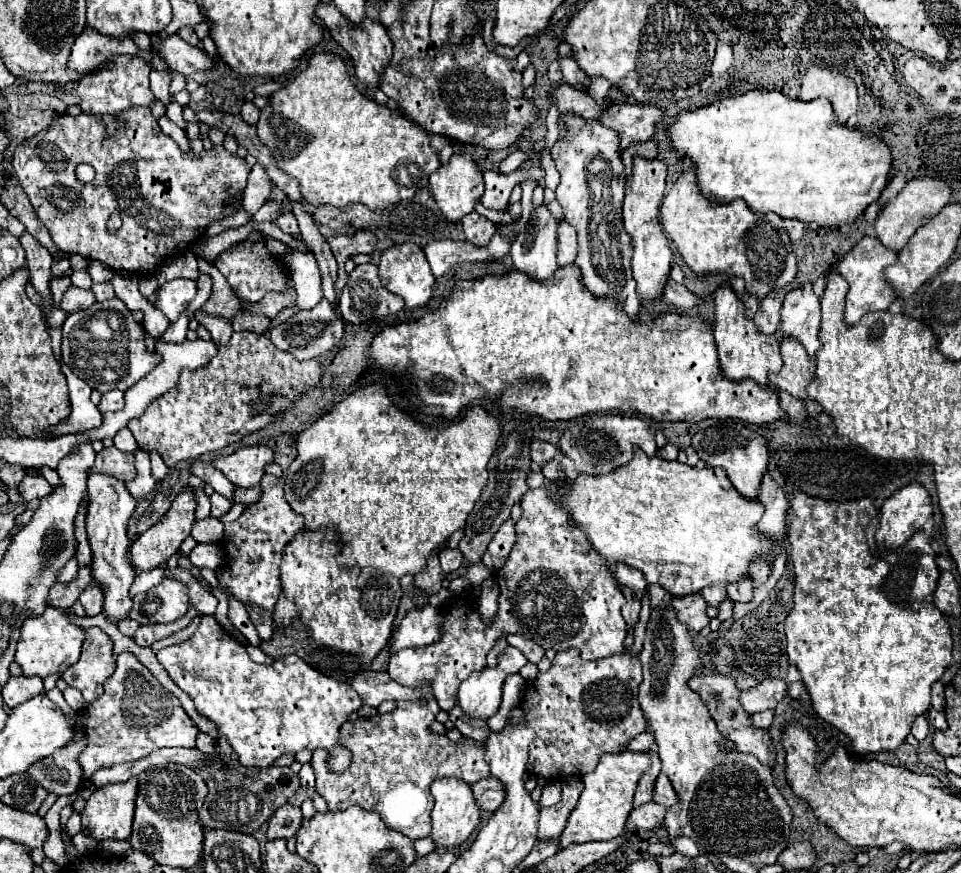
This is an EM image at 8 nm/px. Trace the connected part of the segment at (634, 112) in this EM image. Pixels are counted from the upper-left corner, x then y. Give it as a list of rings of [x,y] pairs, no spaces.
[[[614,104],[602,116],[602,124],[620,134],[620,146],[628,148],[632,142],[646,142],[654,136],[664,112],[650,104]]]

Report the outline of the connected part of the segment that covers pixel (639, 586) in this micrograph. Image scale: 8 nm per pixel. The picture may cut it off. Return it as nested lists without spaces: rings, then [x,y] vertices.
[[[616,564],[616,572],[614,572],[614,576],[618,578],[620,584],[632,588],[634,594],[636,594],[638,598],[644,596],[648,582],[646,582],[644,574],[642,574],[638,568],[632,568],[632,566],[626,566],[626,564]]]

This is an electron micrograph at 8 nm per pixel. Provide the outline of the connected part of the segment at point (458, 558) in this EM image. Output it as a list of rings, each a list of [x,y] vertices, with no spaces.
[[[444,548],[444,550],[440,552],[440,566],[442,566],[444,572],[458,570],[460,564],[462,564],[462,552],[460,552],[458,548],[456,548],[456,550],[452,550],[452,548]]]

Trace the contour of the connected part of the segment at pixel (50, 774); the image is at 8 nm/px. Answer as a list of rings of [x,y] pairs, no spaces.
[[[86,740],[68,744],[66,748],[54,752],[48,760],[36,762],[28,774],[56,796],[68,796],[82,784],[82,768],[78,766],[78,754],[86,748]]]

